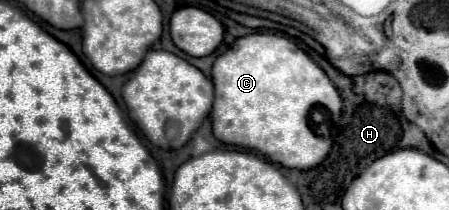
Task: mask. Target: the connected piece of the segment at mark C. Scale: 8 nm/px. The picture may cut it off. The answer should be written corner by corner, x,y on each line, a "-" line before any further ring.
252,33
240,37
224,51
212,67
214,81
214,107
212,107
212,131
214,137
228,145
240,145
256,149
268,155
272,161
308,171
324,161
332,147
332,125
342,115
342,99
328,75
290,39
266,33

